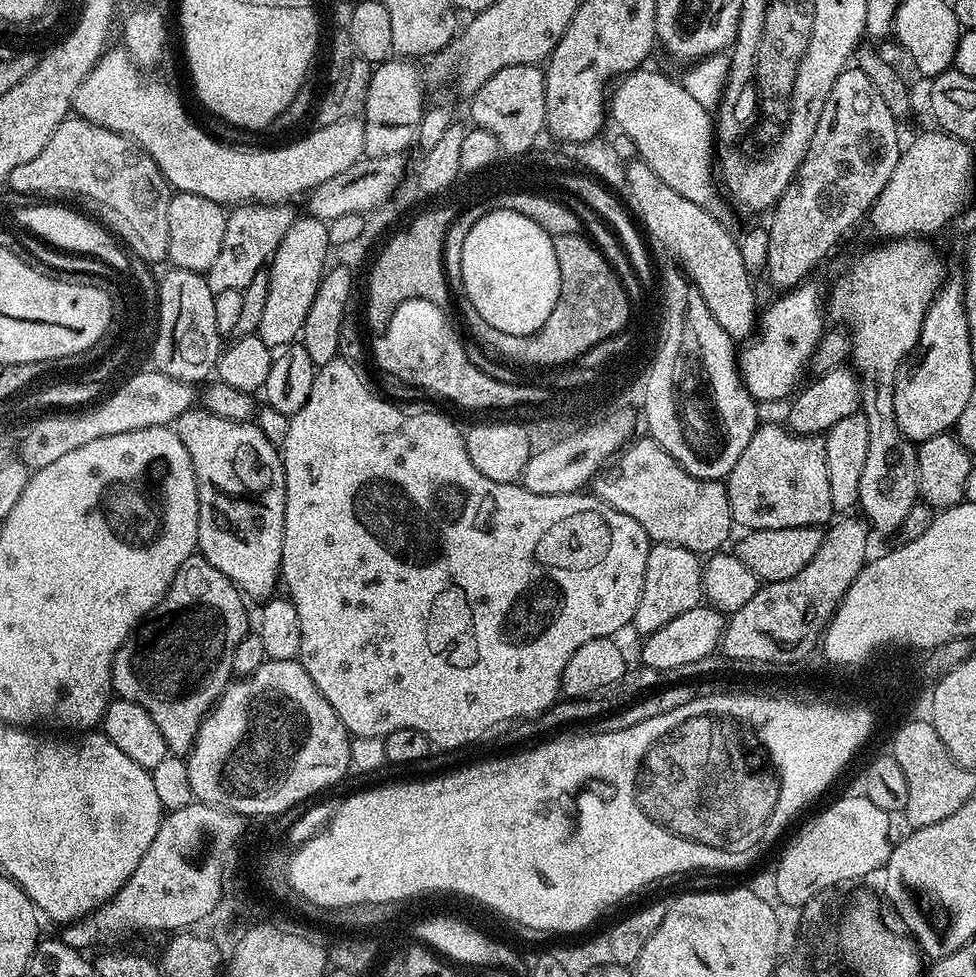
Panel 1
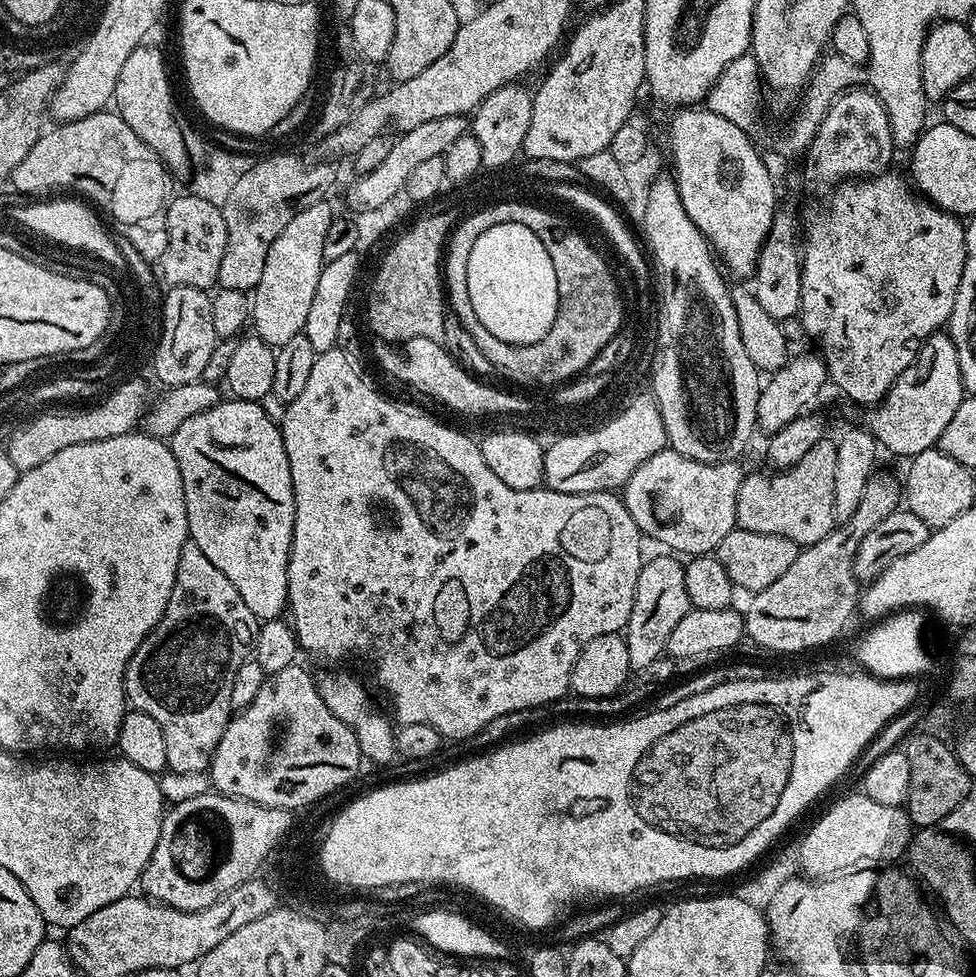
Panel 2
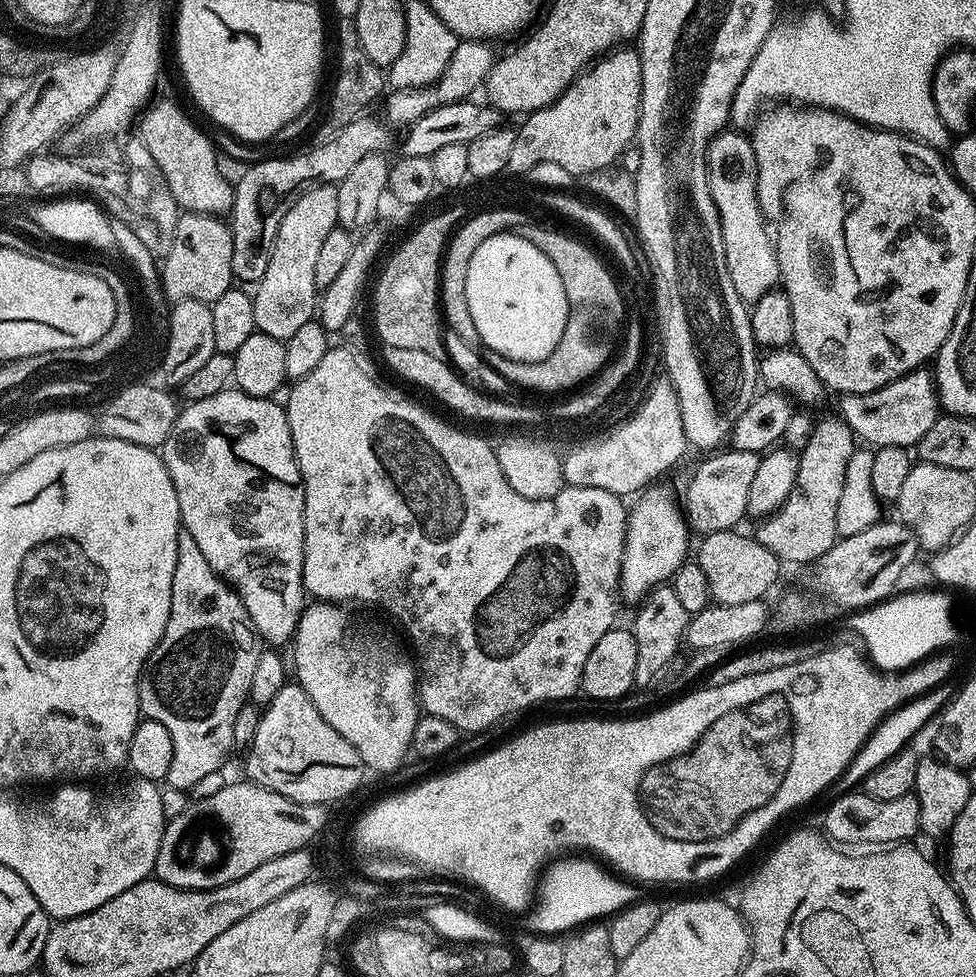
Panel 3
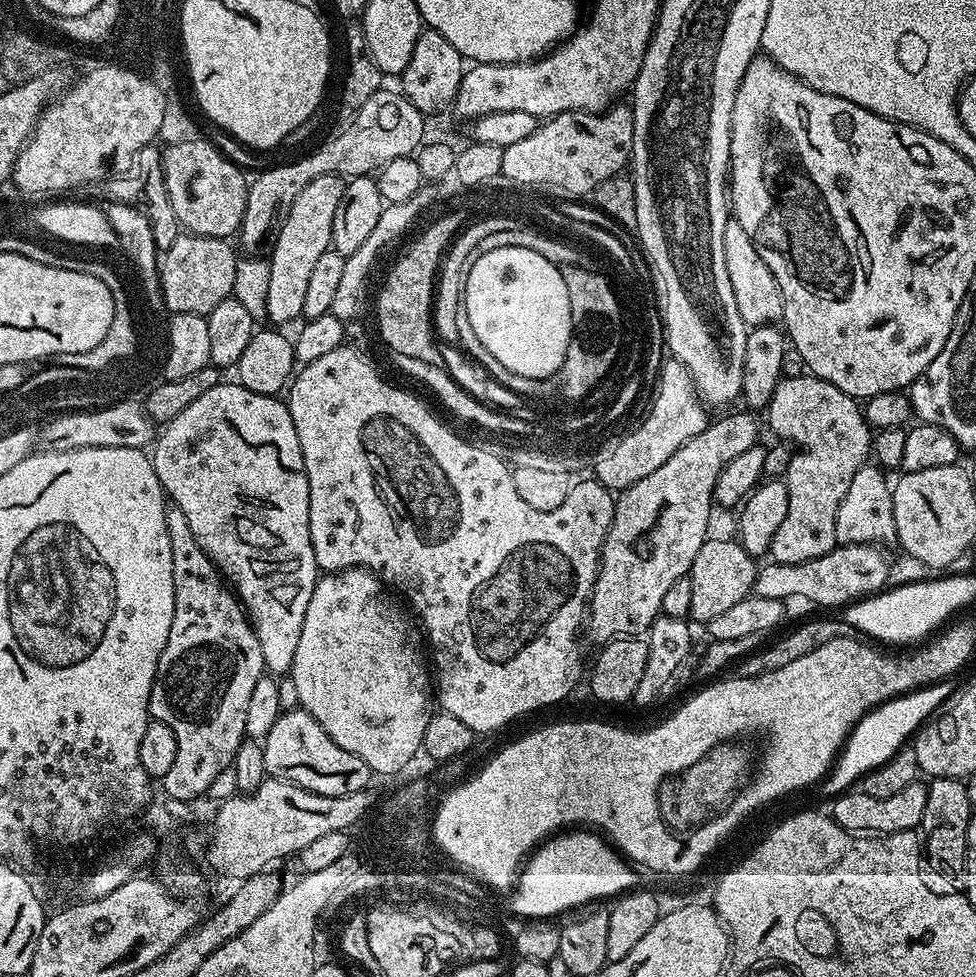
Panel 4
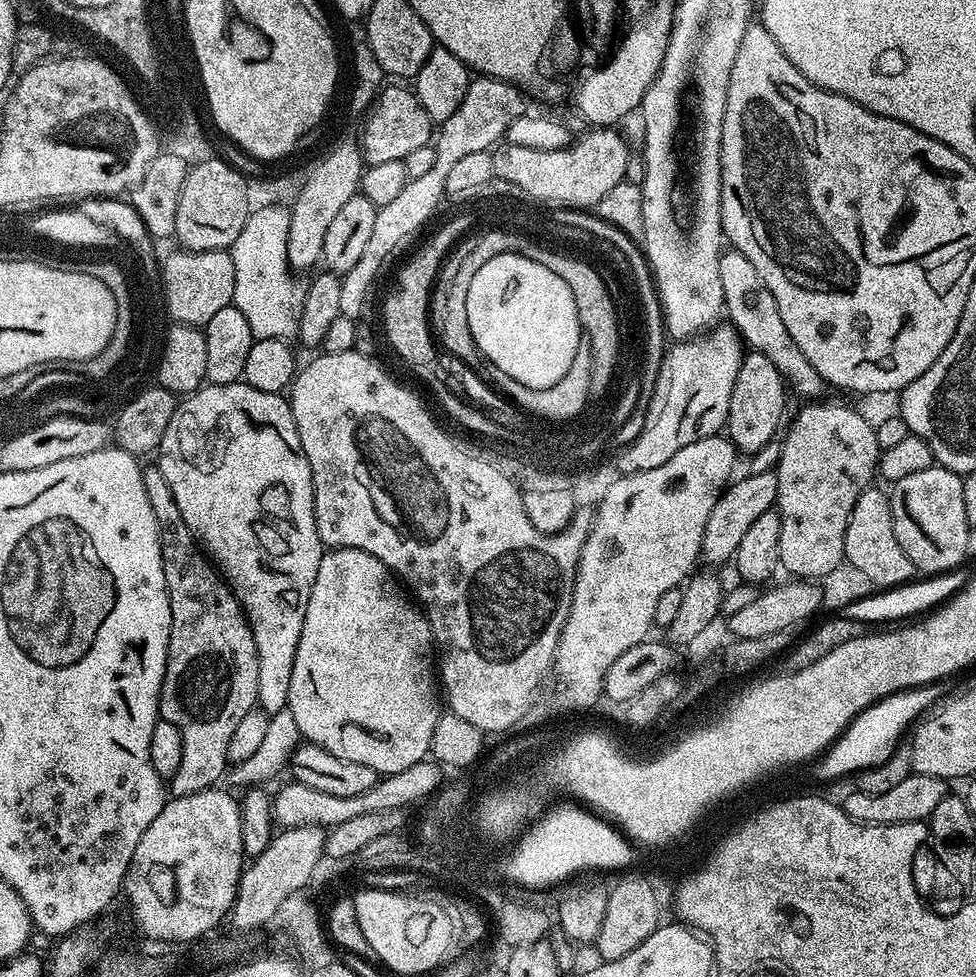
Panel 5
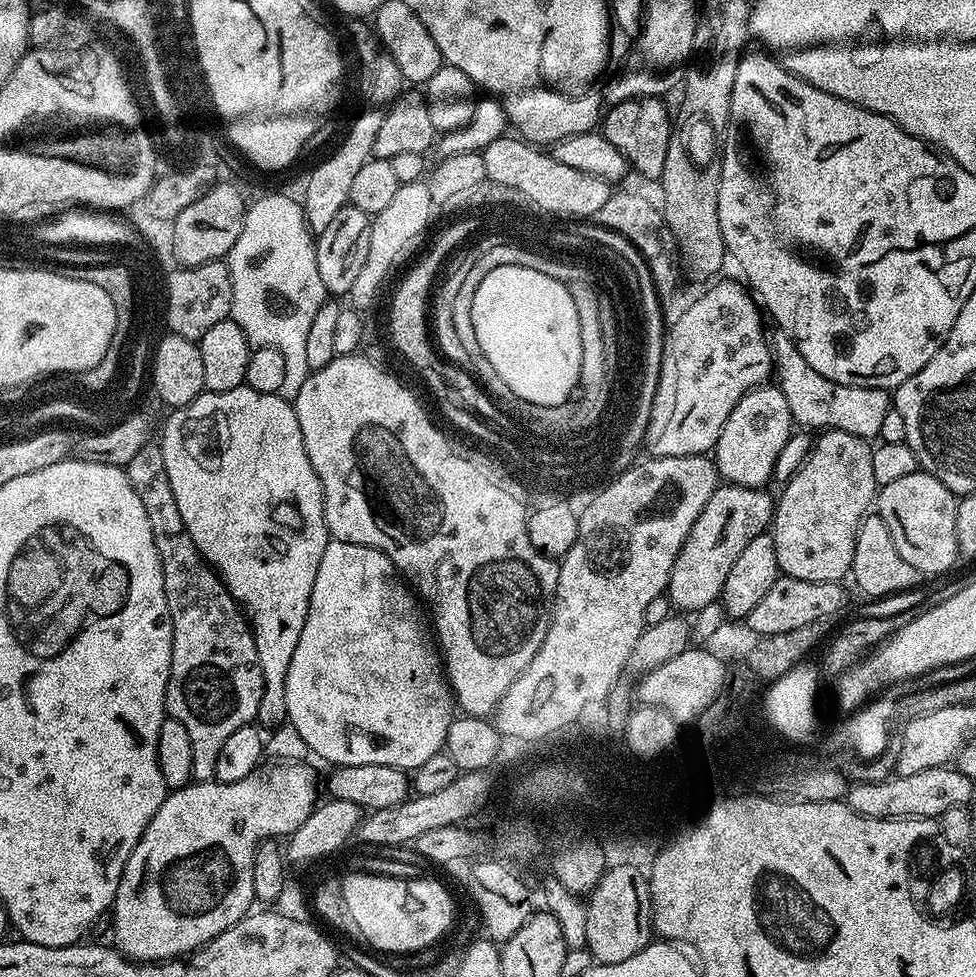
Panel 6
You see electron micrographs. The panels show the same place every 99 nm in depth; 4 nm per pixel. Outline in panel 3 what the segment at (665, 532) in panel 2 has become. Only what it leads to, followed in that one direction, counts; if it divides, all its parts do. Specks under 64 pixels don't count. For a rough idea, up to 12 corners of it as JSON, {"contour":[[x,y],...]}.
{"contour":[[716,450],[688,476],[693,533],[726,532],[748,511],[761,453]]}

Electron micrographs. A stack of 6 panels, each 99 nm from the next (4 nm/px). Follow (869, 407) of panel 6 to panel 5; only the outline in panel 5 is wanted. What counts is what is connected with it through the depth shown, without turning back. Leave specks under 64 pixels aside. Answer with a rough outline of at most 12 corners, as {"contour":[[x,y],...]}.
{"contour":[[735,250],[718,262],[724,310],[741,341],[785,385],[820,398],[826,385],[798,350],[778,302]]}

